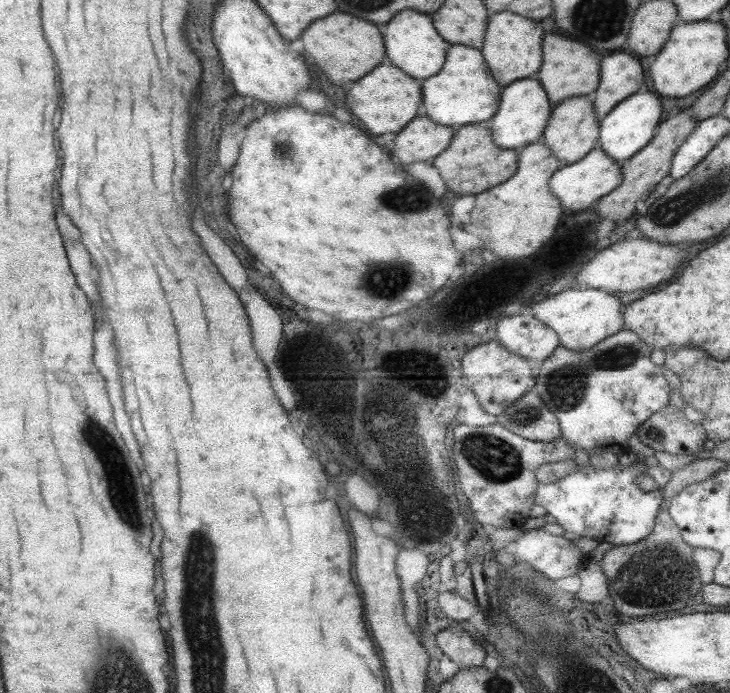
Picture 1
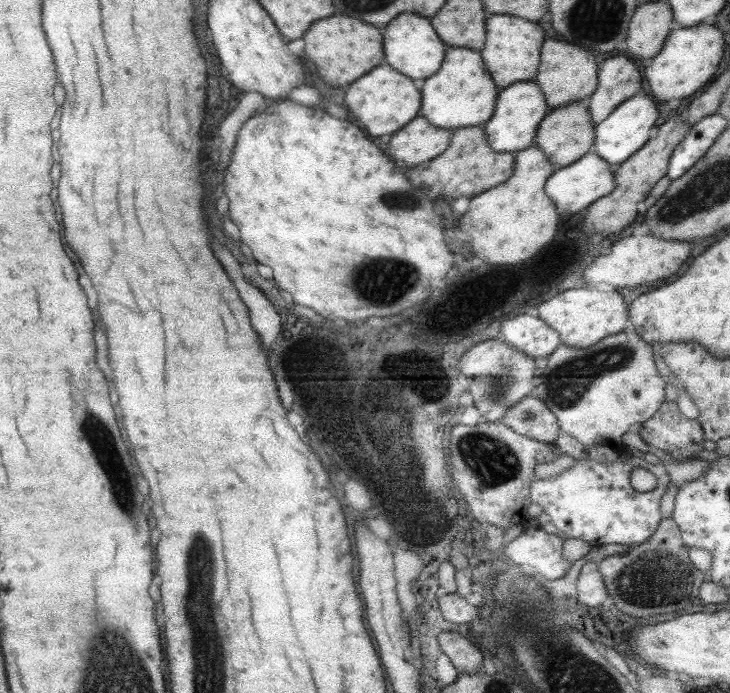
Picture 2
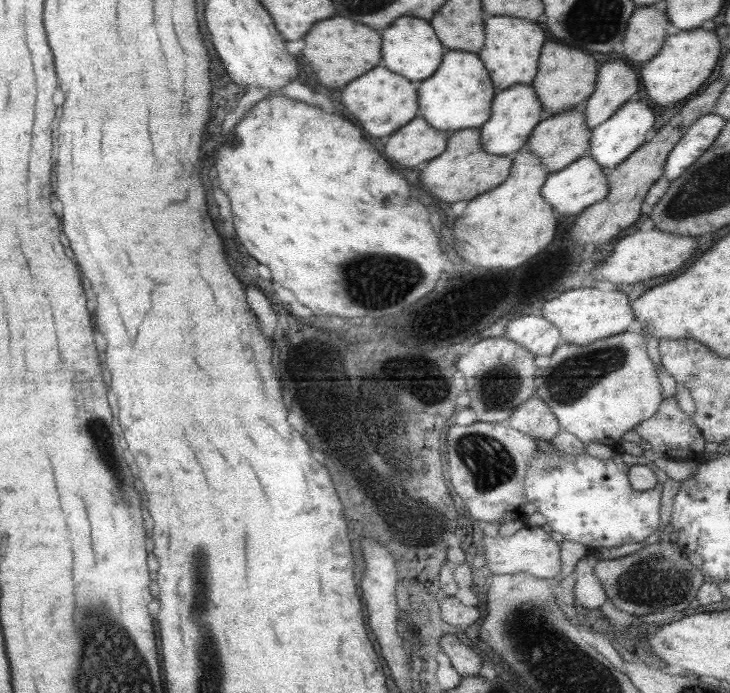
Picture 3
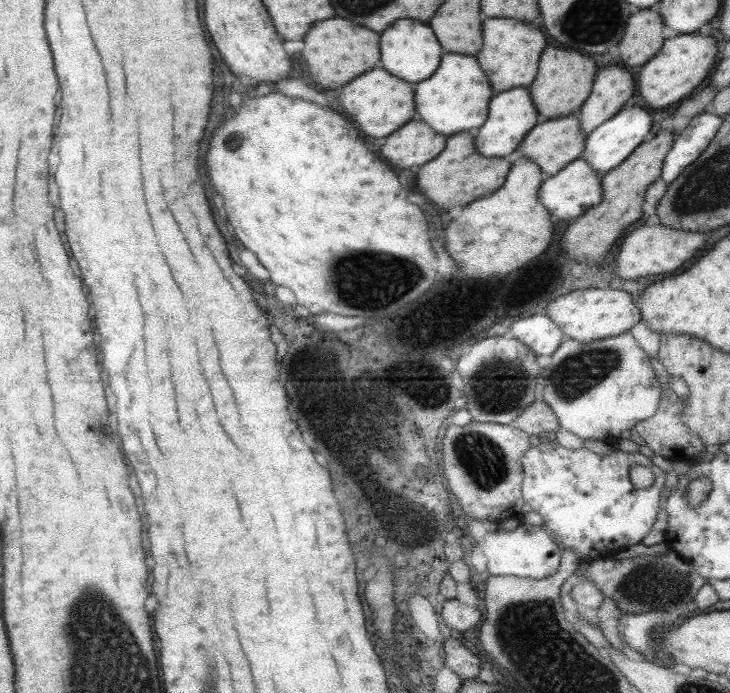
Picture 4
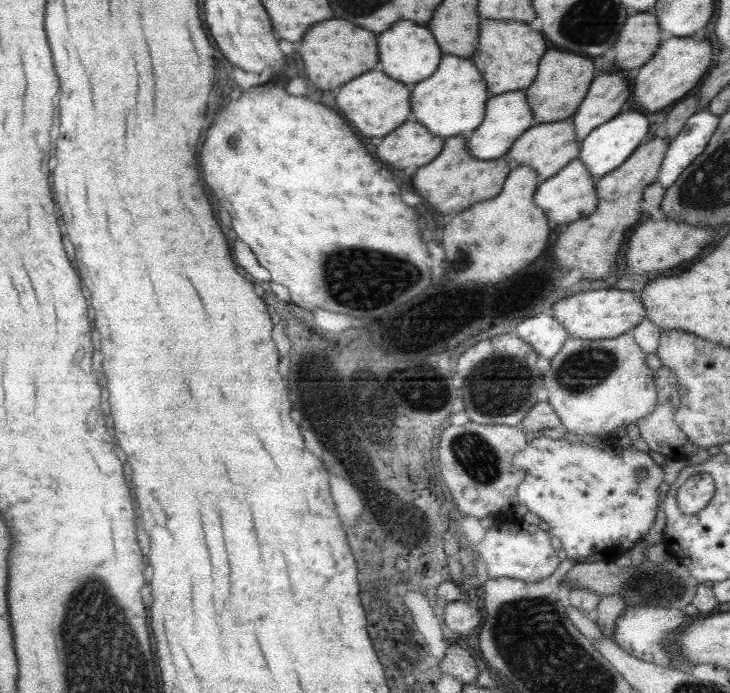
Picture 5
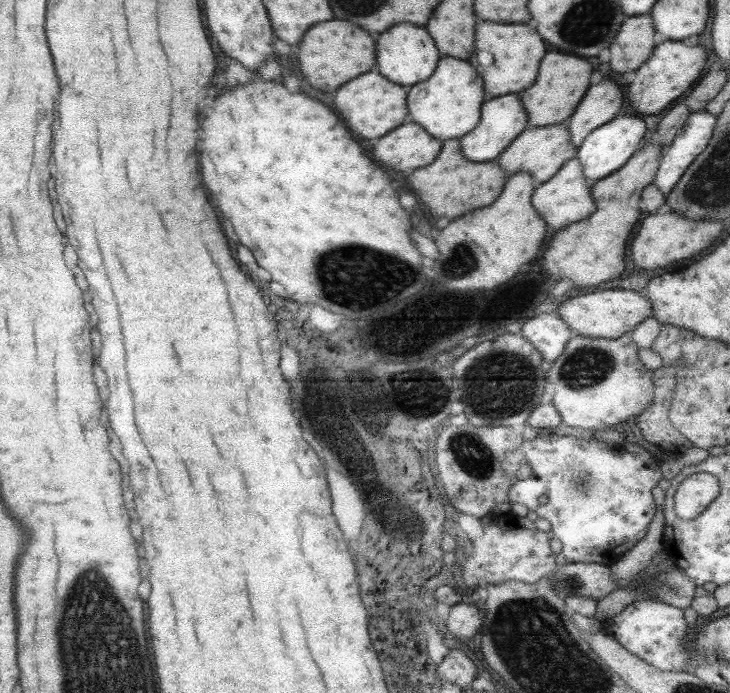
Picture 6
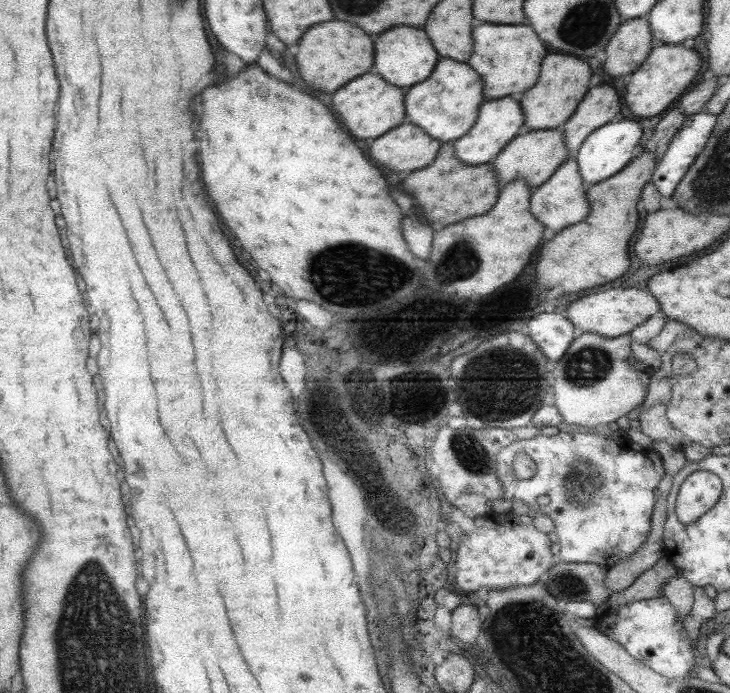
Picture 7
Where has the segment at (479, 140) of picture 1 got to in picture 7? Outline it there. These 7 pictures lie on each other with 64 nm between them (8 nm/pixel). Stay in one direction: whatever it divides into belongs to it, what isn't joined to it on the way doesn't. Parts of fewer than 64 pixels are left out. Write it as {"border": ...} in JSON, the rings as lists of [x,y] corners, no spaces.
{"border":[[[453,142],[440,143],[433,162],[425,170],[411,172],[405,180],[401,180],[401,188],[413,196],[415,204],[421,210],[421,216],[429,222],[453,224],[463,218],[485,214],[495,204],[500,194],[500,187],[495,176],[495,168],[491,163],[469,166],[455,158]]]}

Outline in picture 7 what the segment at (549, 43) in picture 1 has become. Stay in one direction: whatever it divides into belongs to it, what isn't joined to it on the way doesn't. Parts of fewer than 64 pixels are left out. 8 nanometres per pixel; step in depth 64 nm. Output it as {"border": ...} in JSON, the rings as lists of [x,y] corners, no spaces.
{"border":[[[547,54],[541,61],[541,74],[531,90],[523,92],[519,100],[523,110],[524,129],[547,130],[561,128],[562,124],[575,112],[579,101],[589,89],[591,69],[581,58],[565,54]]]}

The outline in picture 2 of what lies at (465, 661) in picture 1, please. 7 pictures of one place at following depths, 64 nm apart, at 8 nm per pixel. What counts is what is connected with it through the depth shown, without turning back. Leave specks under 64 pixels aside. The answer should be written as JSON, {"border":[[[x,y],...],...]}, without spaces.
{"border":[[[445,630],[437,635],[441,652],[451,661],[451,664],[461,673],[475,674],[481,668],[482,652],[469,642],[469,638],[461,638],[455,631]]]}

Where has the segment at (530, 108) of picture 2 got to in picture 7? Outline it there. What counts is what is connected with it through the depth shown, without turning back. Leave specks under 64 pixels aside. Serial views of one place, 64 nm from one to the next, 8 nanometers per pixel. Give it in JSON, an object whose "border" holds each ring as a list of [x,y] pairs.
{"border":[[[495,98],[489,101],[483,101],[479,105],[479,112],[475,117],[475,123],[467,133],[453,142],[455,158],[463,164],[477,166],[479,164],[491,163],[499,154],[499,151],[509,142],[516,134],[524,130],[523,110],[517,98]]]}

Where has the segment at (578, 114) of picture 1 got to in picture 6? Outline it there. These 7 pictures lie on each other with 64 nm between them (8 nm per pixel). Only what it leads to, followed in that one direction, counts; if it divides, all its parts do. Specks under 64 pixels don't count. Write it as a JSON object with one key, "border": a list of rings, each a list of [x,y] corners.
{"border":[[[566,122],[551,126],[528,126],[509,143],[497,158],[498,165],[503,168],[505,177],[517,172],[527,172],[535,184],[547,182],[565,161],[575,157],[576,149],[571,144],[571,134],[567,132]]]}

